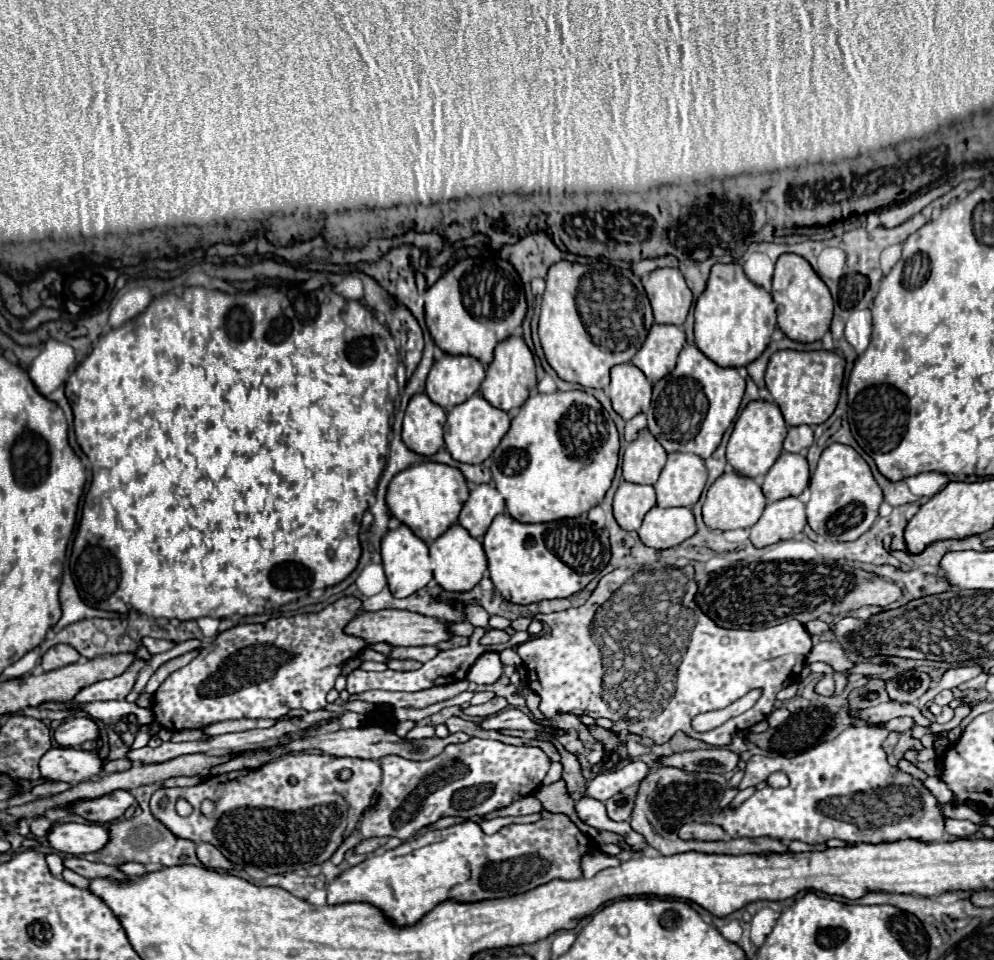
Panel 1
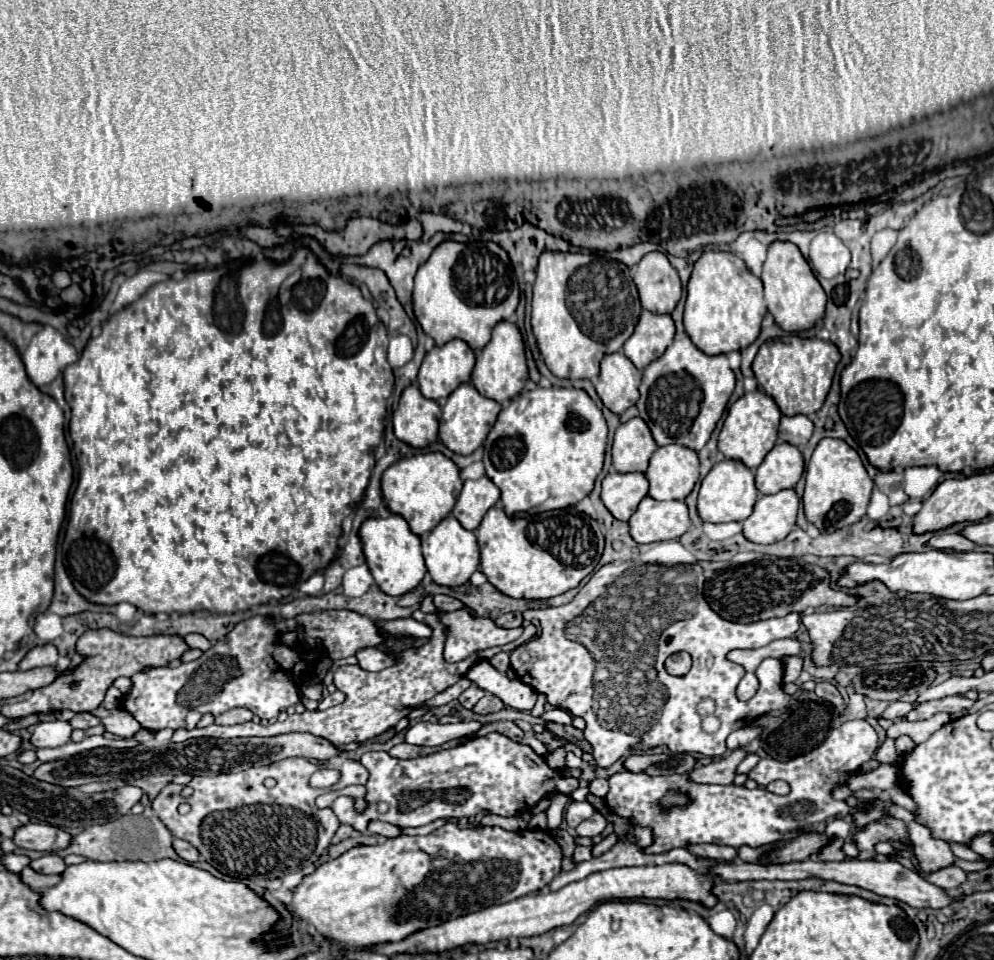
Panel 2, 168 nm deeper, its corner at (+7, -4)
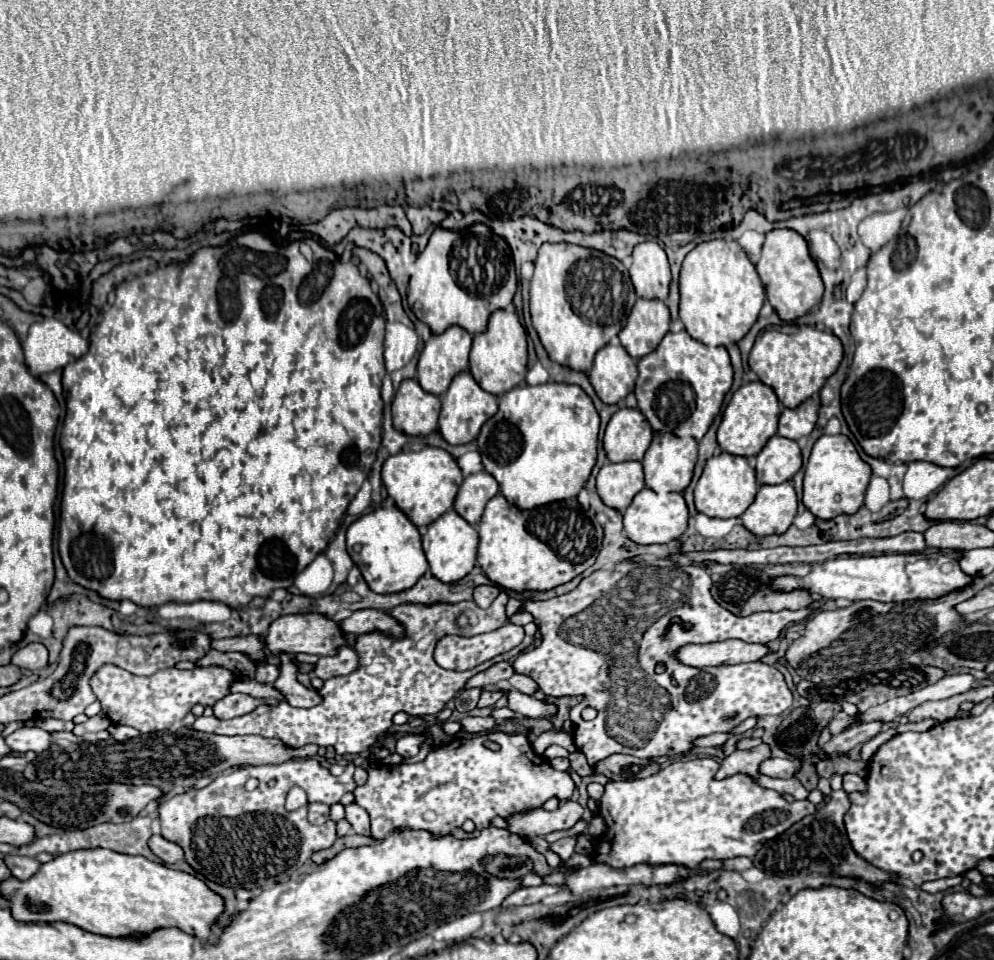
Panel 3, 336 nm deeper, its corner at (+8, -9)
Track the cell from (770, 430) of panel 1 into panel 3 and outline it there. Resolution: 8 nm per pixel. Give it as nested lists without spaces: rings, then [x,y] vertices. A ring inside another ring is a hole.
[[[762,382],[742,384],[734,392],[734,396],[730,398],[724,410],[722,424],[718,428],[718,446],[722,448],[722,452],[734,454],[734,456],[742,456],[742,458],[756,456],[766,446],[766,442],[776,434],[780,410],[784,410],[784,406],[780,404],[780,400],[776,398],[770,386]]]

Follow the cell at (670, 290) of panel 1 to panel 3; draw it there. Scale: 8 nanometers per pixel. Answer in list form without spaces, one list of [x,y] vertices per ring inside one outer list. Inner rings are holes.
[[[642,242],[634,248],[630,280],[640,298],[668,300],[672,274],[666,252],[658,242]]]

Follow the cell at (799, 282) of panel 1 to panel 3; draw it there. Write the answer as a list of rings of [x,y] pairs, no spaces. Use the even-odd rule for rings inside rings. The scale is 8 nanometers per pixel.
[[[772,230],[766,234],[762,258],[756,264],[758,274],[766,288],[766,298],[778,312],[782,322],[794,322],[808,314],[824,296],[824,284],[814,260],[810,258],[806,240],[792,230]]]

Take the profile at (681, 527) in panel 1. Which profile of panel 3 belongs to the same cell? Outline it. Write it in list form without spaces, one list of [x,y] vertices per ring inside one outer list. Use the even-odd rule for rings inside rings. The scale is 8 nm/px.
[[[644,488],[636,494],[632,504],[624,510],[624,532],[636,544],[666,544],[680,538],[688,528],[688,508],[682,494],[656,494],[650,488]]]

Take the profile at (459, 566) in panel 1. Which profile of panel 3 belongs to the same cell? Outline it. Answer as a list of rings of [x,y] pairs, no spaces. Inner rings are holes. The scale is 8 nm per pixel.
[[[454,510],[442,514],[438,520],[434,520],[426,534],[422,536],[422,546],[430,564],[430,572],[444,584],[460,582],[464,576],[468,576],[476,564],[476,552],[478,552],[478,532],[474,526],[470,526],[462,516],[458,516]]]

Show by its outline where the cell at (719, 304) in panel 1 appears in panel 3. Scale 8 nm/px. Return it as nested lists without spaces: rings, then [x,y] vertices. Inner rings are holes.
[[[736,240],[702,242],[684,258],[680,272],[680,320],[698,342],[706,346],[740,342],[754,326],[764,300],[762,280]]]

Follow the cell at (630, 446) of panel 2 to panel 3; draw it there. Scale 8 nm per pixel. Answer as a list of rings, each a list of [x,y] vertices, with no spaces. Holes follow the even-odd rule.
[[[620,408],[608,422],[604,450],[610,462],[642,460],[652,444],[654,432],[638,410]]]

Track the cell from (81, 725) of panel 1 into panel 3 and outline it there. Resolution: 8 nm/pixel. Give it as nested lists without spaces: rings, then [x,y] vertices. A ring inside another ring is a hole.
[[[32,726],[32,728],[20,728],[14,734],[6,736],[6,744],[12,750],[20,752],[20,754],[24,754],[28,750],[40,754],[40,752],[48,750],[52,746],[52,742],[54,742],[52,734],[46,732],[46,730],[42,730],[42,728],[36,728],[36,726]]]

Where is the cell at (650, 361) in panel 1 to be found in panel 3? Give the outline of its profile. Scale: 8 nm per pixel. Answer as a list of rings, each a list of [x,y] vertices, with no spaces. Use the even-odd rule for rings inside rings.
[[[638,298],[624,330],[618,334],[618,340],[634,360],[640,360],[644,358],[644,354],[656,350],[660,338],[664,338],[668,330],[670,330],[668,306],[660,300]]]

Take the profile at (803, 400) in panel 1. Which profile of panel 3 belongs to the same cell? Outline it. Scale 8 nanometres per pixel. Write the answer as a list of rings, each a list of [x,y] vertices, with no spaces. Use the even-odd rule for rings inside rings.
[[[782,324],[770,326],[762,330],[756,338],[756,344],[750,352],[748,366],[752,372],[758,374],[760,382],[770,386],[778,400],[792,408],[800,406],[804,398],[812,398],[812,394],[820,392],[826,380],[836,372],[842,360],[842,344],[830,332],[820,332],[812,326],[796,326],[796,324]]]

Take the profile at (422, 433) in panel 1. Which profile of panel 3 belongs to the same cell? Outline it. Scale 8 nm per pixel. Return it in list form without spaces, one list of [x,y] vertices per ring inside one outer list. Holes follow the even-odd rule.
[[[404,380],[392,400],[394,428],[408,436],[428,436],[438,430],[440,400],[420,388],[418,380]]]

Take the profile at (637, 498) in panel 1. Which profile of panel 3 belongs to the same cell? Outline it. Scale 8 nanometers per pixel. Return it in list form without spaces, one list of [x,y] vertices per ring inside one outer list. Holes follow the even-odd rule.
[[[608,462],[596,476],[596,488],[602,502],[618,512],[624,512],[632,504],[632,498],[644,490],[644,486],[640,462]]]

